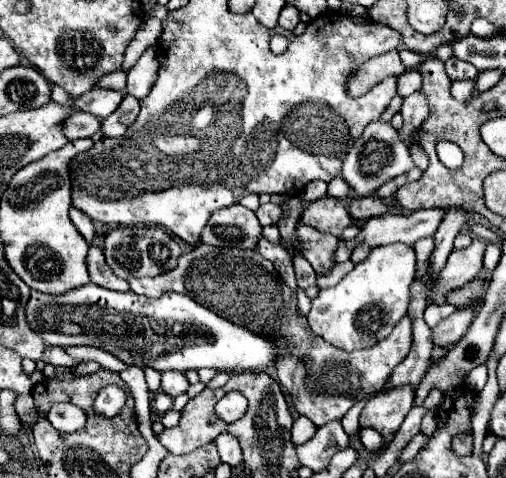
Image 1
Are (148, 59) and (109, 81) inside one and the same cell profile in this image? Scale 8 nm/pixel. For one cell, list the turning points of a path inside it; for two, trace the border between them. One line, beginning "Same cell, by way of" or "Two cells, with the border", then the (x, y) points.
Two cells, with the border (124, 92), (128, 80), (127, 71)

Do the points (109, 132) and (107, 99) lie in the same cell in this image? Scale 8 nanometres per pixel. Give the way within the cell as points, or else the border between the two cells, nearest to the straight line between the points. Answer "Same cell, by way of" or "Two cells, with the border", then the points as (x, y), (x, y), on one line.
Two cells, with the border (101, 121), (104, 120), (104, 118), (110, 116), (110, 114), (112, 114), (112, 112), (114, 112), (114, 110), (118, 108), (126, 94)

